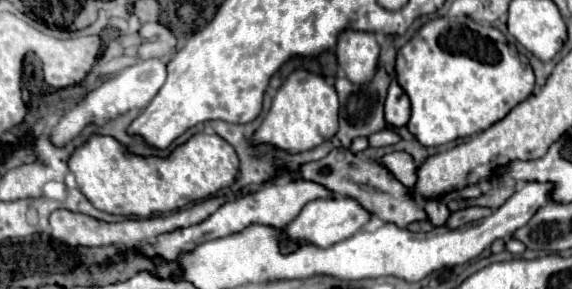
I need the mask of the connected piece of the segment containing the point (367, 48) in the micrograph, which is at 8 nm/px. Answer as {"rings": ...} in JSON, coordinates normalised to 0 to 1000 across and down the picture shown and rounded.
{"rings":[[[601,107],[591,128],[591,225],[622,294],[633,294],[647,280],[647,266],[654,266],[654,253],[661,246],[661,190],[664,163],[657,149],[654,114]]]}

